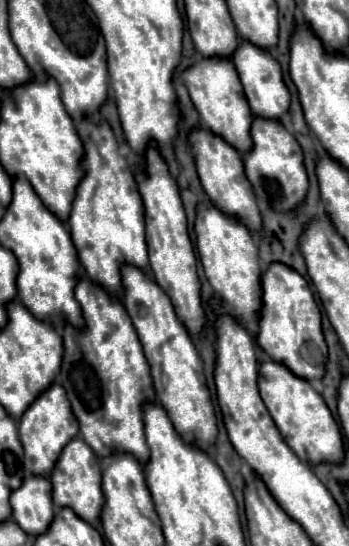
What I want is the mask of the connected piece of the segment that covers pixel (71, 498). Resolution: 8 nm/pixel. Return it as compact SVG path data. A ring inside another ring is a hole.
M74 437L60 453L52 473L50 473L50 481L52 481L52 499L58 507L70 507L78 517L82 517L84 521L94 521L100 511L102 511L102 503L104 503L104 495L102 495L102 473L100 473L100 463L98 457L94 455L94 451L88 447L88 443L82 437Z

